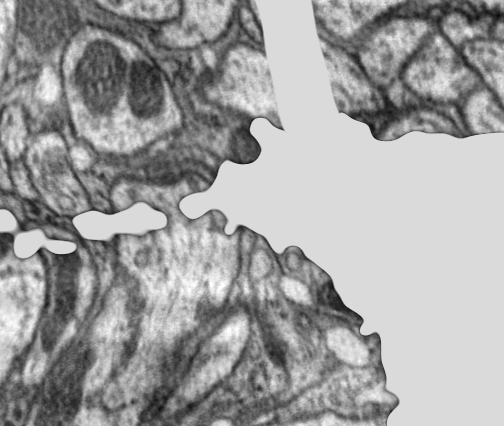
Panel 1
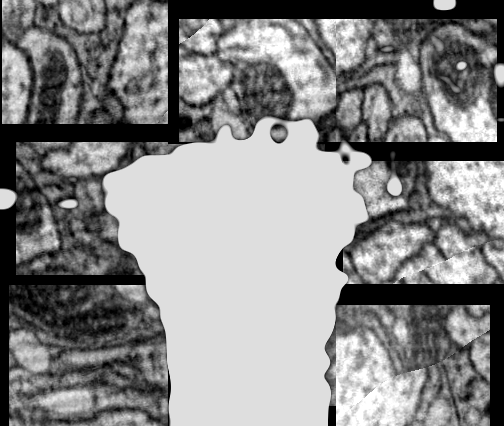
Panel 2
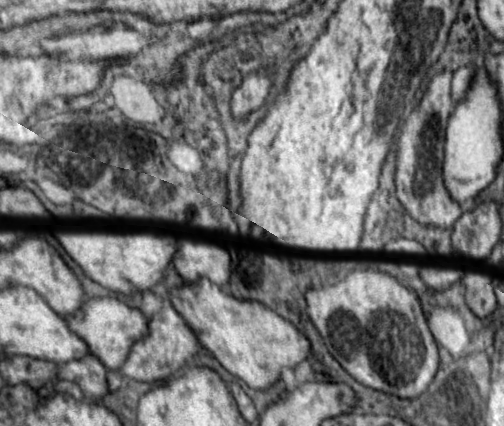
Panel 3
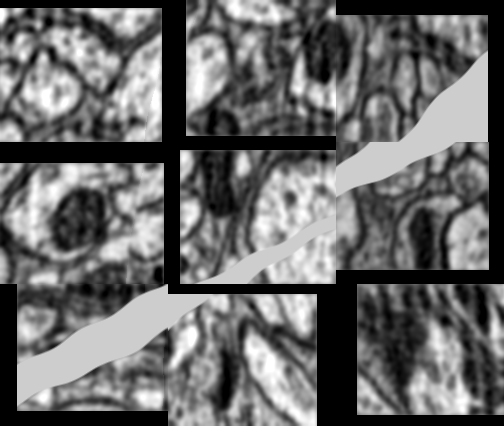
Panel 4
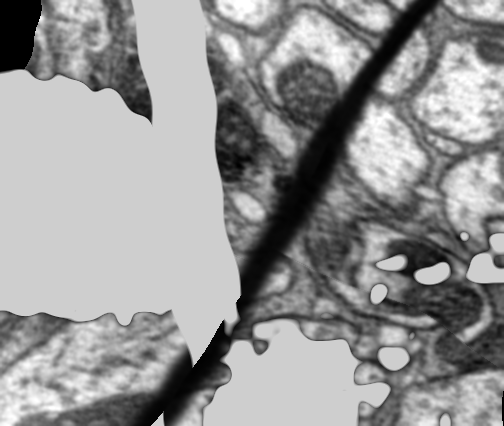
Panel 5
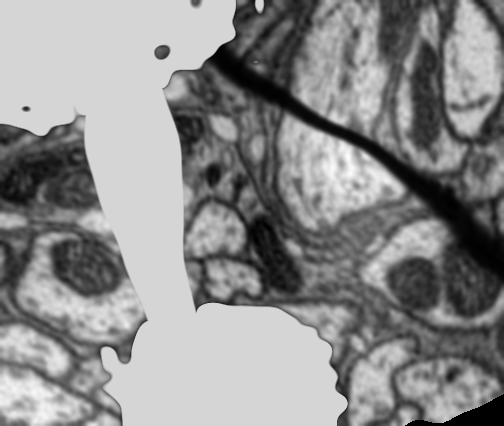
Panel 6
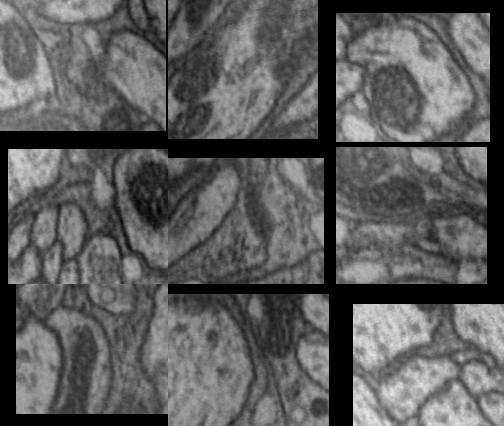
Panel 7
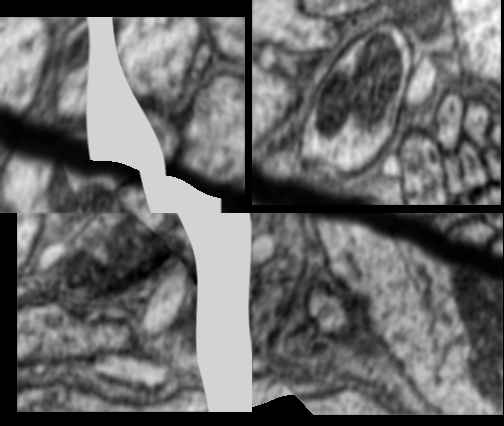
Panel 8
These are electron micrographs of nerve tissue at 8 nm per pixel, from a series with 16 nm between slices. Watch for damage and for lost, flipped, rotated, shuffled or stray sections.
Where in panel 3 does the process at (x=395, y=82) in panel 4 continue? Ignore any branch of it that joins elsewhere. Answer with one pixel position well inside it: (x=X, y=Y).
(x=478, y=295)

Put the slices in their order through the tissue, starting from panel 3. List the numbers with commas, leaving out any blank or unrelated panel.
3, 8, 5, 6, 1, 2, 7, 4

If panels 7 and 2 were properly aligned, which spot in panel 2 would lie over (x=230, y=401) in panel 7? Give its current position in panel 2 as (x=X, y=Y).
(x=404, y=402)

